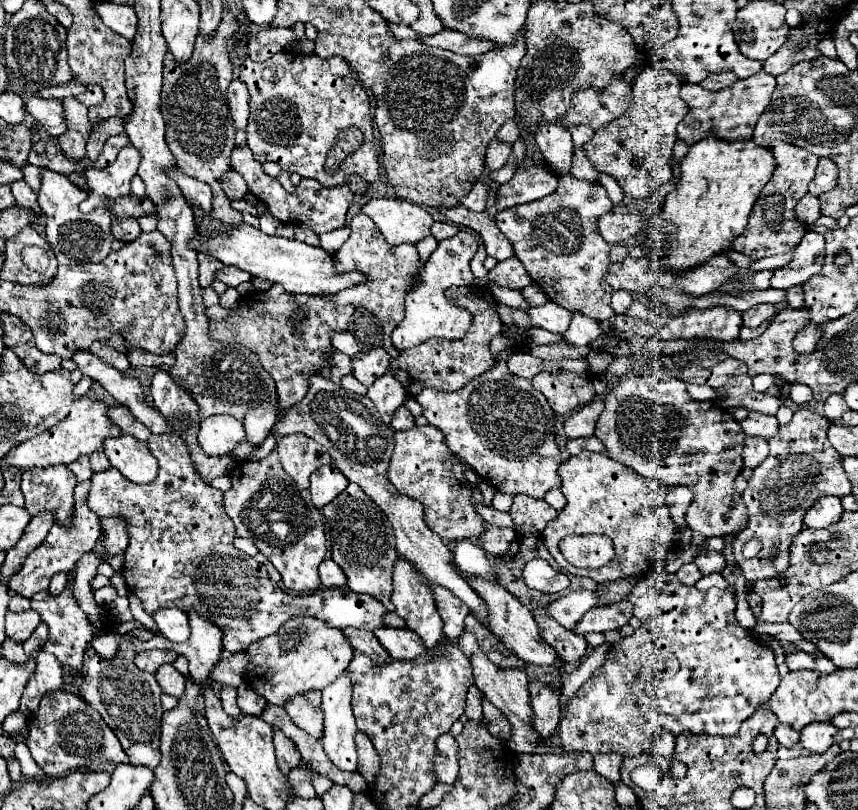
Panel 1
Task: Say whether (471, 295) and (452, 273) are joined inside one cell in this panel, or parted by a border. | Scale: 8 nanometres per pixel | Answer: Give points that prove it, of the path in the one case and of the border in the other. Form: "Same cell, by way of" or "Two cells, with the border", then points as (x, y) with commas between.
Two cells, with the border (466, 335), (473, 320), (472, 313), (467, 308), (452, 304), (446, 298), (445, 293), (452, 286), (466, 287), (474, 284)

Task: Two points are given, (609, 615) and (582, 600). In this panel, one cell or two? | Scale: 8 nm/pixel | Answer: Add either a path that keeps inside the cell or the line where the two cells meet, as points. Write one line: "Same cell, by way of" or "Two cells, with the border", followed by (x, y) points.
Two cells, with the border (575, 631), (578, 622), (580, 622), (580, 620), (582, 619), (582, 616), (584, 616), (584, 614), (588, 612), (588, 610), (597, 607), (598, 604)

